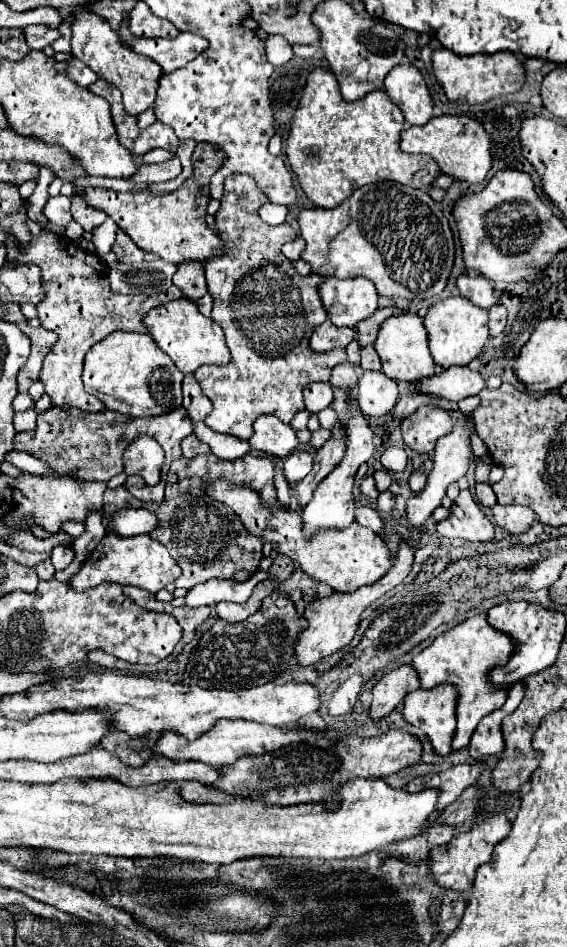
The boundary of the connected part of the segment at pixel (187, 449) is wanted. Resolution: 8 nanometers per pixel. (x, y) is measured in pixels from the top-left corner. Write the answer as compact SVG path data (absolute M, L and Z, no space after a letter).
M191 434L189 438L185 438L181 442L181 448L183 448L183 456L185 458L195 458L195 456L201 456L201 454L209 452L209 446L205 446L195 434Z

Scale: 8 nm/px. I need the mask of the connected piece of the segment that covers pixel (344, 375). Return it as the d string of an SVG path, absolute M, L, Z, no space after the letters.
M343 362L341 366L331 368L331 378L329 378L331 386L355 386L357 380L359 380L357 372L355 372L353 364L349 364L349 362Z

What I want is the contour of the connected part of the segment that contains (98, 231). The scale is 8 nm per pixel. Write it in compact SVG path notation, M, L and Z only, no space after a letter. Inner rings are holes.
M113 220L103 222L101 226L97 226L91 234L93 234L93 244L97 250L97 256L105 256L111 252L111 246L115 242L115 232L117 232L117 224Z

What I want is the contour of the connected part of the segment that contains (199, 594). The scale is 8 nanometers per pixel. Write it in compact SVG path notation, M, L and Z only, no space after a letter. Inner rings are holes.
M257 570L255 574L251 574L249 580L237 582L237 580L217 580L211 578L209 582L201 584L201 586L193 586L193 590L187 592L185 596L185 604L189 608L199 608L199 606L215 606L219 602L245 602L255 586L265 580L268 573Z

